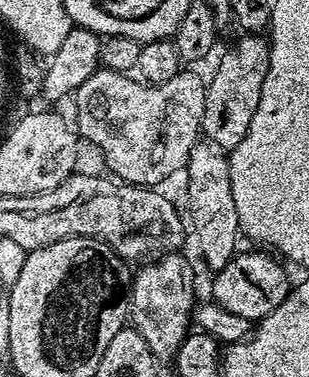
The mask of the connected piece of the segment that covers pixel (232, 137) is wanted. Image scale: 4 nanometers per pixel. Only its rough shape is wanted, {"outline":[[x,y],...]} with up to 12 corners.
{"outline":[[242,35],[208,77],[201,136],[223,151],[252,127],[270,43]]}

